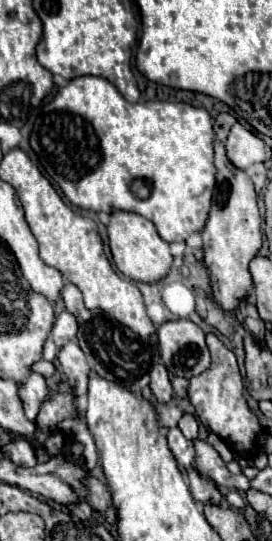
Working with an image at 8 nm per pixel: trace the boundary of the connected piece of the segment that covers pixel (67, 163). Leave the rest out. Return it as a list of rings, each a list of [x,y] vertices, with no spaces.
[[[98,76],[70,80],[68,86],[44,106],[44,114],[30,136],[30,146],[38,162],[74,206],[106,214],[114,210],[140,214],[154,222],[160,238],[166,242],[184,242],[190,234],[200,232],[208,220],[216,186],[212,142],[212,118],[204,108],[160,100],[130,104],[114,84]]]

